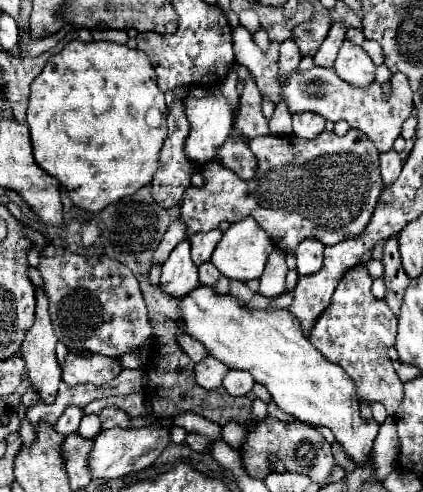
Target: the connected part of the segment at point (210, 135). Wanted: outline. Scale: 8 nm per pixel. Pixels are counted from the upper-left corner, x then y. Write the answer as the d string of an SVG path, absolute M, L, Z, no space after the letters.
M214 90L214 96L208 98L186 96L184 108L190 124L190 134L184 142L184 152L188 160L202 166L226 142L232 108L220 94L220 90Z

